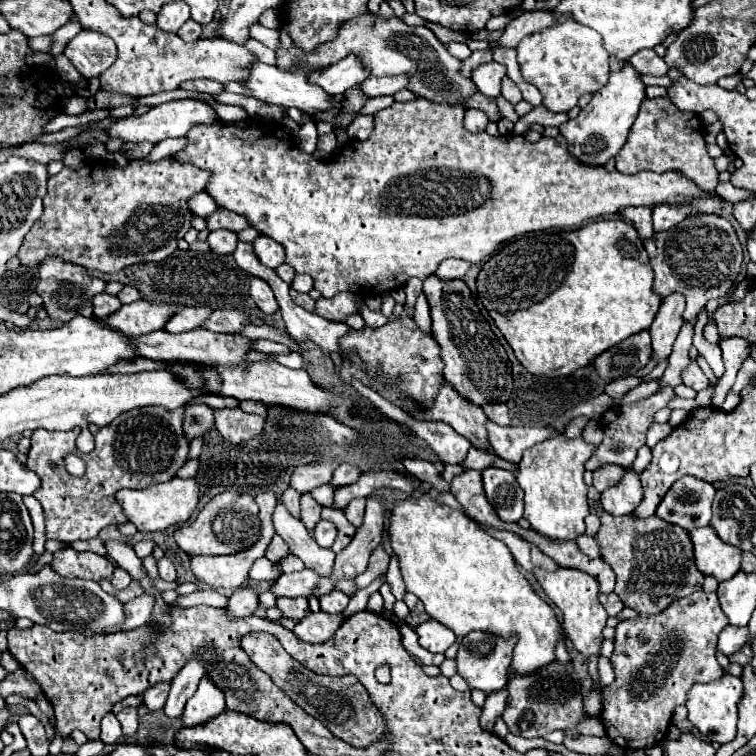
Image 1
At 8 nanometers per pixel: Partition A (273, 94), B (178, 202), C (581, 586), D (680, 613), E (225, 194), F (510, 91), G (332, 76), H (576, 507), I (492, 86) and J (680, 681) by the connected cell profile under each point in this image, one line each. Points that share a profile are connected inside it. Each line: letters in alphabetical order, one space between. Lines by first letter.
A
B
C
D J
E
F
G
H
I

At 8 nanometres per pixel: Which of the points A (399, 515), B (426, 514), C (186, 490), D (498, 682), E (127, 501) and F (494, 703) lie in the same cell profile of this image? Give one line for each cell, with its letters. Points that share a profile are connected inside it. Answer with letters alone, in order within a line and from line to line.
A B
C E
D
F

